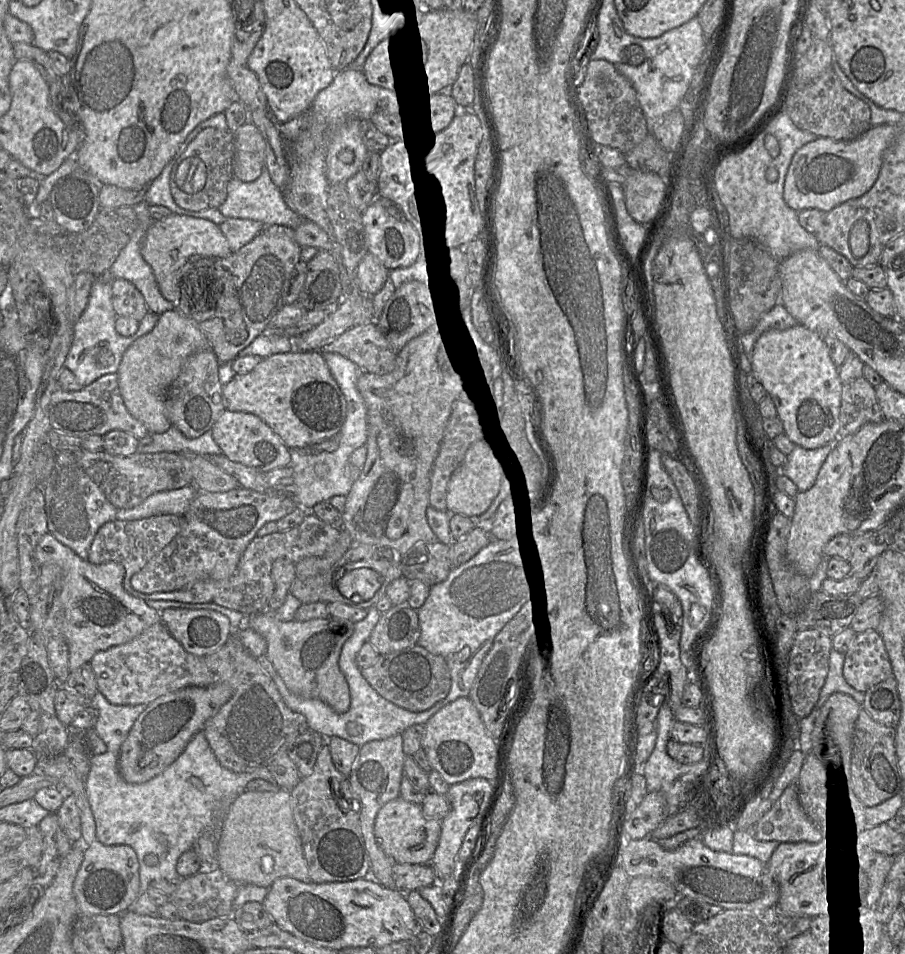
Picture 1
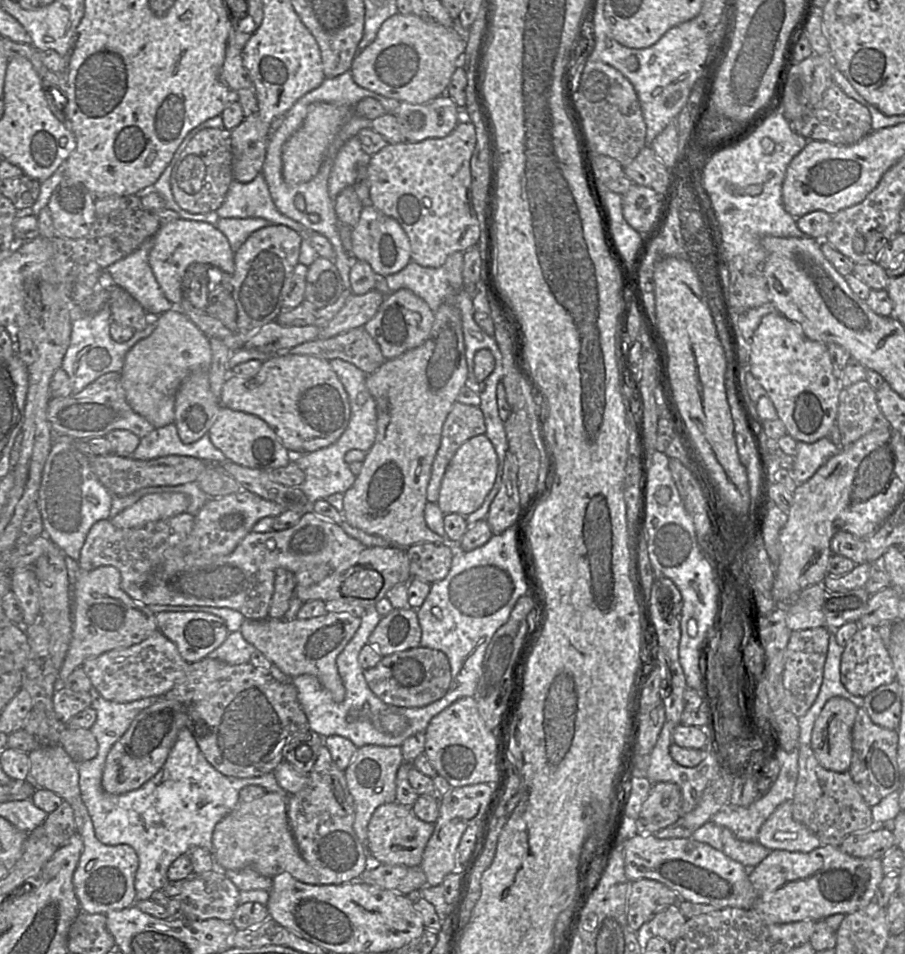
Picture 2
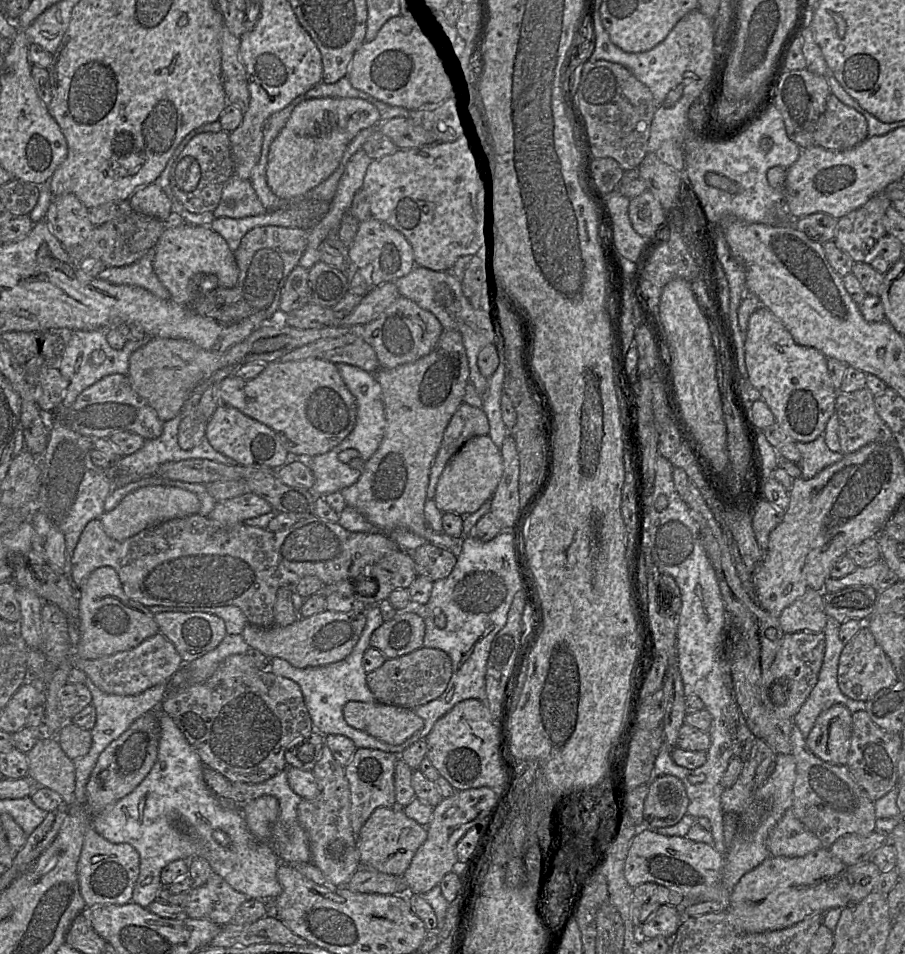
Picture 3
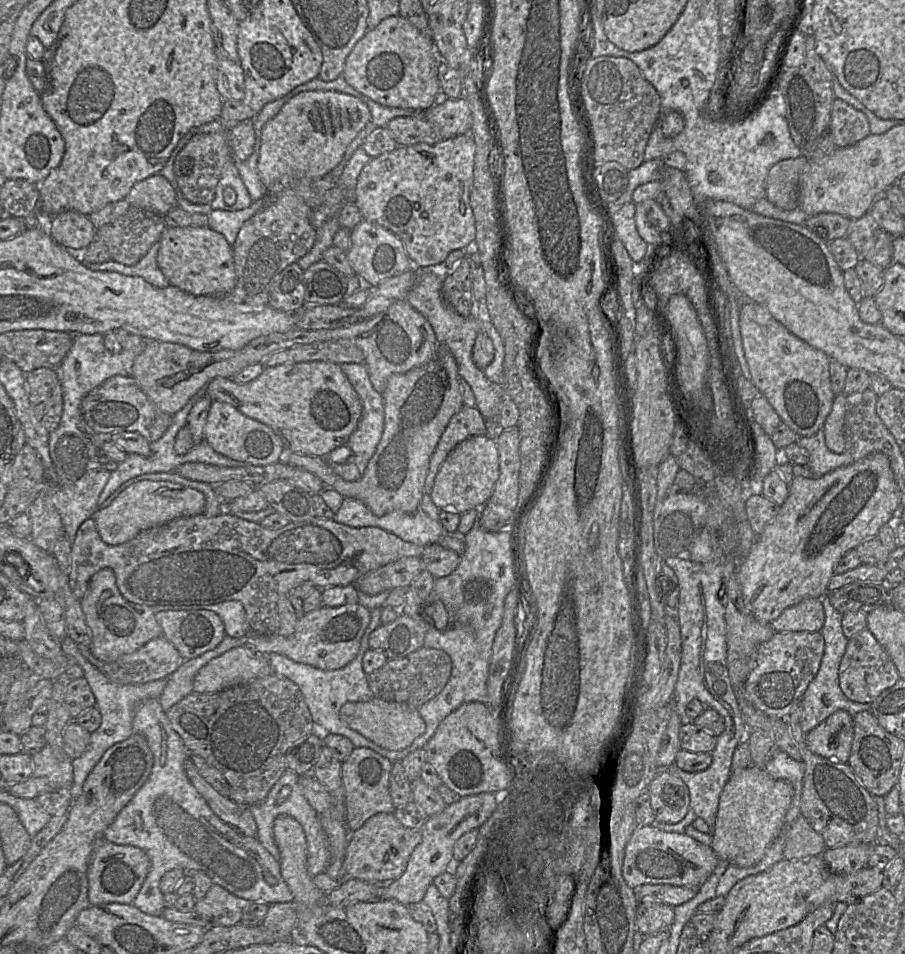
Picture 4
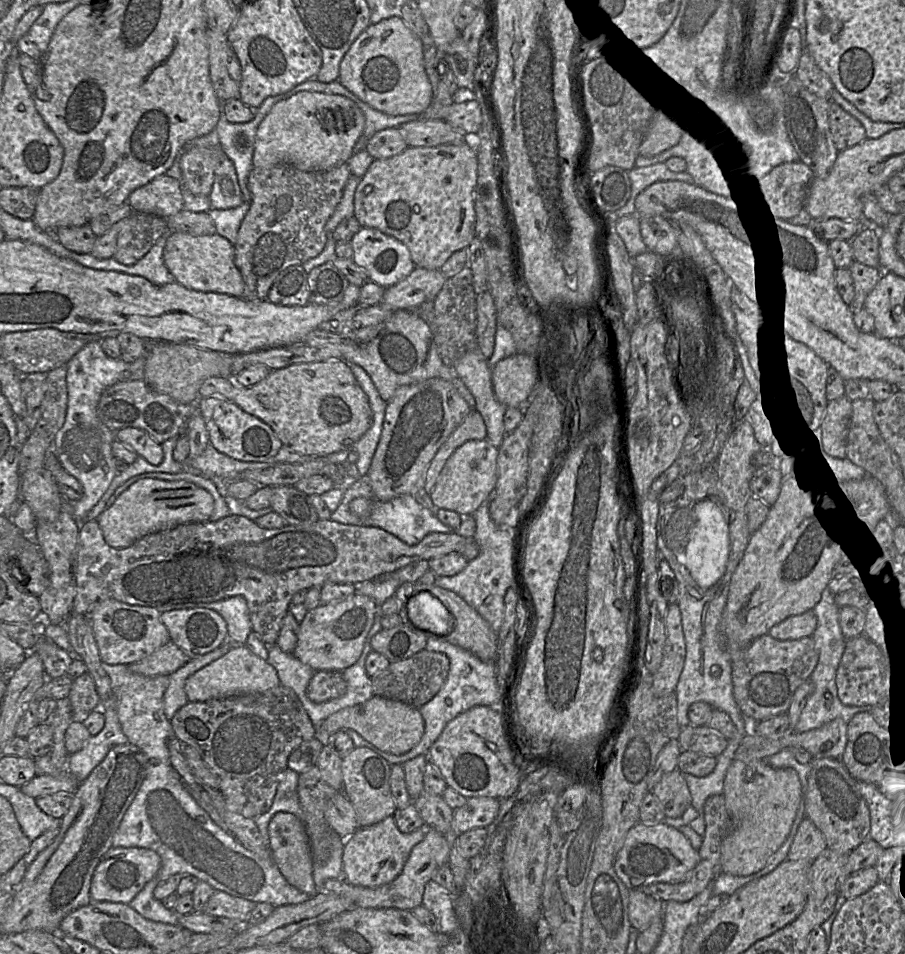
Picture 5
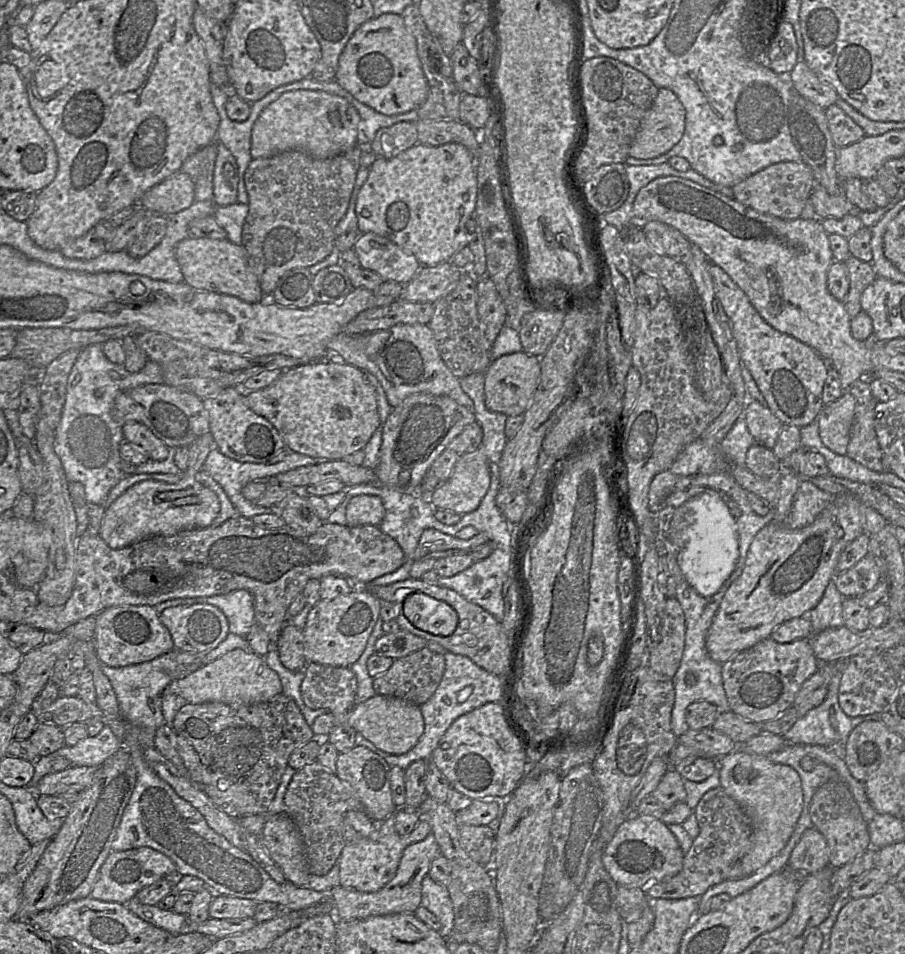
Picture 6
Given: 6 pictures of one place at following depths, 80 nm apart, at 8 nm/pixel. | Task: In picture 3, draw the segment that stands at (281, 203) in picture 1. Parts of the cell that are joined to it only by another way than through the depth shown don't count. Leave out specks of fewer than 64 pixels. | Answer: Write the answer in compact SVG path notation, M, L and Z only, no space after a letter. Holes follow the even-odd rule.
M235 174L225 183L221 199L225 204L224 206L216 207L212 211L215 217L243 218L264 214L267 211L258 198L251 182L248 179L239 178ZM229 200L234 201L233 208L227 206Z

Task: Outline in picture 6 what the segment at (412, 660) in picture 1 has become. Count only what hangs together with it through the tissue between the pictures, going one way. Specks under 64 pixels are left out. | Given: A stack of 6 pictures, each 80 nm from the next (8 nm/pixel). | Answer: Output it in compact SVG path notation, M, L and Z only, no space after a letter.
M425 646L407 656L394 659L385 673L373 678L372 686L378 695L400 698L420 706L433 695L444 671L444 657L441 654L430 651Z

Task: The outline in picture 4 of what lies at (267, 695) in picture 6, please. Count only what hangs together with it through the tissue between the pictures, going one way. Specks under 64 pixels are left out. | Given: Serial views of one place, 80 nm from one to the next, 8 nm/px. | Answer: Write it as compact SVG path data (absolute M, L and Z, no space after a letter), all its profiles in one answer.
M245 646L236 647L203 666L193 682L193 691L214 693L273 674L267 660L250 656Z

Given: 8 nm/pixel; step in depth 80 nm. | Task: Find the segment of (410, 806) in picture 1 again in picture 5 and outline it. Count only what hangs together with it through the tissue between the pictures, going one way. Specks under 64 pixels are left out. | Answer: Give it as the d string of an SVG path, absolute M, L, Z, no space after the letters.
M393 816L381 822L358 829L344 840L342 854L342 879L354 886L379 887L394 880L403 870L412 848L425 837L425 828L402 833Z

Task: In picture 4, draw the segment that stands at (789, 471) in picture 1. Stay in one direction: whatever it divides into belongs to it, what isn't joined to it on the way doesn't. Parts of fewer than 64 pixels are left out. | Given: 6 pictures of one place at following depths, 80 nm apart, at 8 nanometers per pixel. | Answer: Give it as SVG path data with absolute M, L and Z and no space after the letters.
M823 428L812 436L797 436L796 443L809 453L807 466L811 470L812 477L820 477L855 461L848 453L836 454L828 450L824 441Z

